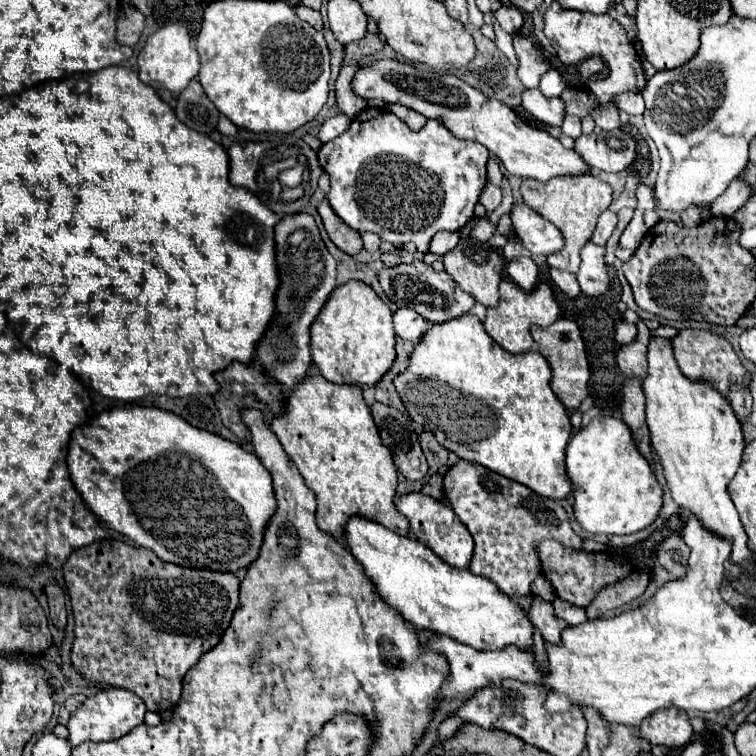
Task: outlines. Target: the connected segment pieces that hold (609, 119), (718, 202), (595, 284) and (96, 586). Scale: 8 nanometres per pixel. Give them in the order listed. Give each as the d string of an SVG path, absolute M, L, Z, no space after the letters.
M613 104L607 106L599 106L597 110L593 110L593 120L601 130L617 130L621 126L619 122L619 110Z
M735 178L729 188L713 202L710 212L714 216L732 217L753 193L753 188Z
M587 242L581 250L581 266L579 266L579 286L585 296L601 296L608 289L610 278L604 260L605 246L597 246Z
M115 538L97 540L89 546L75 550L63 564L63 576L65 576L67 592L71 596L73 616L75 616L75 642L71 648L73 668L91 682L113 684L113 686L121 686L121 688L135 692L145 702L147 710L153 710L153 712L165 712L165 710L173 710L177 706L179 696L181 696L183 676L207 650L211 650L221 640L221 634L229 626L231 616L239 604L239 578L233 572L213 572L213 570L197 570L197 568L185 568L185 566L177 566L177 564L167 564L167 562L161 562L151 550L133 546L123 540L115 540Z

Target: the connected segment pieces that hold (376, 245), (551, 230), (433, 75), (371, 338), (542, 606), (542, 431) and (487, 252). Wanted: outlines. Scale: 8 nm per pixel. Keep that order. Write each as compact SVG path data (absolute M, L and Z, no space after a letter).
M363 232L361 238L363 238L363 248L365 248L367 252L379 252L379 250L381 250L381 240L379 240L377 236L373 236L373 234L369 234L369 232Z
M519 204L517 208L511 210L511 218L513 218L513 226L519 240L531 254L549 256L563 250L565 240L559 228L547 222L545 218L541 218L529 206Z
M377 60L371 66L357 70L353 78L353 92L357 96L379 98L385 102L399 102L411 110L421 112L427 118L437 118L461 140L481 142L491 154L495 154L509 174L521 178L533 178L547 182L555 176L587 176L593 174L589 164L575 152L565 148L549 132L525 124L509 106L499 100L485 98L479 90L467 86L463 80L451 74L417 68L413 64L397 60Z
M349 280L335 288L311 324L311 354L329 382L377 384L395 360L395 332L389 306L361 280Z
M533 596L533 602L527 608L527 616L529 616L531 624L535 628L539 628L539 632L543 634L543 638L547 642L559 642L559 634L567 626L567 622L563 622L559 618L555 620L555 612L553 612L551 602Z
M465 314L441 324L429 324L427 332L415 344L405 372L393 378L393 386L403 400L409 416L431 430L437 442L461 460L477 462L505 478L525 484L533 492L561 500L571 492L565 474L565 446L571 436L571 424L565 406L549 388L551 368L539 352L511 354L489 338L477 316Z
M475 238L459 240L459 244L443 256L443 264L445 264L445 272L451 274L451 278L459 284L461 290L469 292L477 302L485 304L487 308L497 306L497 298L499 298L497 288L499 288L499 280L501 280L503 260L487 242L479 242Z

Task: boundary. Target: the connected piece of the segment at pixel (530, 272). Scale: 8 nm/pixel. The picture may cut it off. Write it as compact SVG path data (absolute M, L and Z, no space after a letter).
M521 256L521 258L509 260L507 272L513 278L513 282L525 292L531 292L535 288L535 284L537 284L539 270L537 270L537 266L535 266L535 262L531 258L523 258Z

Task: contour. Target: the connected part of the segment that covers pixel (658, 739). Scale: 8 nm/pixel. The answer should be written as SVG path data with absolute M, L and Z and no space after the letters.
M667 708L649 714L639 726L641 736L651 744L683 748L693 740L693 728L685 710Z

